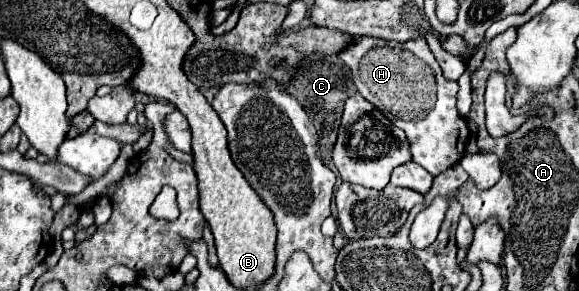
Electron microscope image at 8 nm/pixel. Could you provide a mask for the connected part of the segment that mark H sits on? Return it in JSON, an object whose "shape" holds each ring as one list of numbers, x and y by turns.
{"shape":[[362,36,356,38,356,42,346,48,340,58,350,66,358,92,372,102,396,128,406,132,413,162,426,168,432,176,438,176,460,162,472,132,456,108,458,84,444,80,442,70,424,38,396,42]]}

